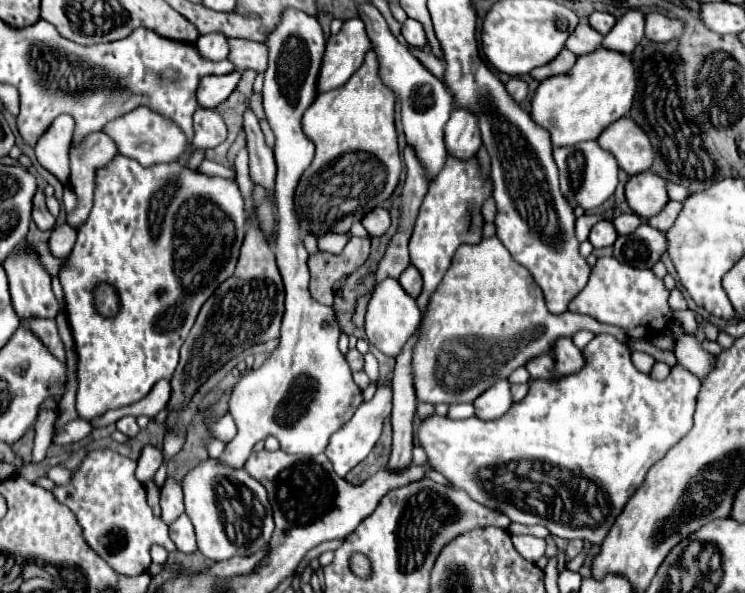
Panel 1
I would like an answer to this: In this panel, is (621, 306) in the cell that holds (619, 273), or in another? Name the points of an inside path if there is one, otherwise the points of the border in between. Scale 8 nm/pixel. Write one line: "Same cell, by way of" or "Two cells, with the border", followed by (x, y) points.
Same cell, by way of (618, 308)

